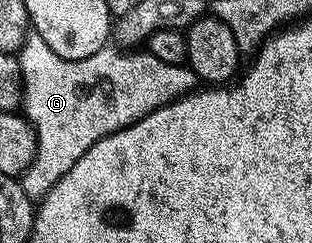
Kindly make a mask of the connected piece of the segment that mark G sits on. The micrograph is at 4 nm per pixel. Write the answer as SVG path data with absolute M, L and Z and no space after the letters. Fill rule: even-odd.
M31 33L21 50L17 51L18 63L22 69L24 114L34 127L34 134L38 138L36 156L20 178L24 192L33 200L45 198L58 181L73 168L76 160L80 160L80 156L84 156L88 148L92 148L92 144L107 138L117 130L131 126L174 99L191 93L199 85L200 79L189 65L164 64L164 60L156 60L156 56L148 52L137 54L138 50L134 48L118 49L120 50L113 50L113 45L108 44L103 50L84 60L64 60L64 56L58 56L42 37Z

